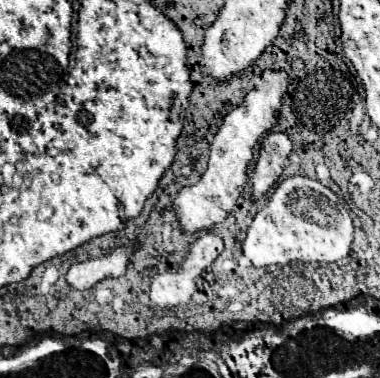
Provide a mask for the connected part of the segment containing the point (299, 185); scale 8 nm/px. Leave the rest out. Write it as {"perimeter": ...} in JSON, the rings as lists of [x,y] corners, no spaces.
{"perimeter":[[[309,177],[283,179],[267,205],[255,215],[243,241],[243,255],[255,267],[285,265],[291,261],[339,261],[349,255],[353,243],[353,221],[339,199],[329,187]]]}

